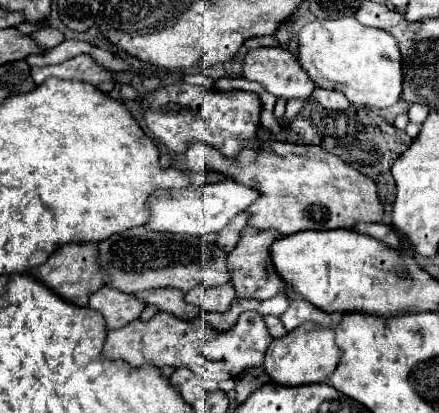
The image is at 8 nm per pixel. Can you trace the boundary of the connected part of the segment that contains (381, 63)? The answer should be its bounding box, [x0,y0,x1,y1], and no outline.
[299,17,403,109]

